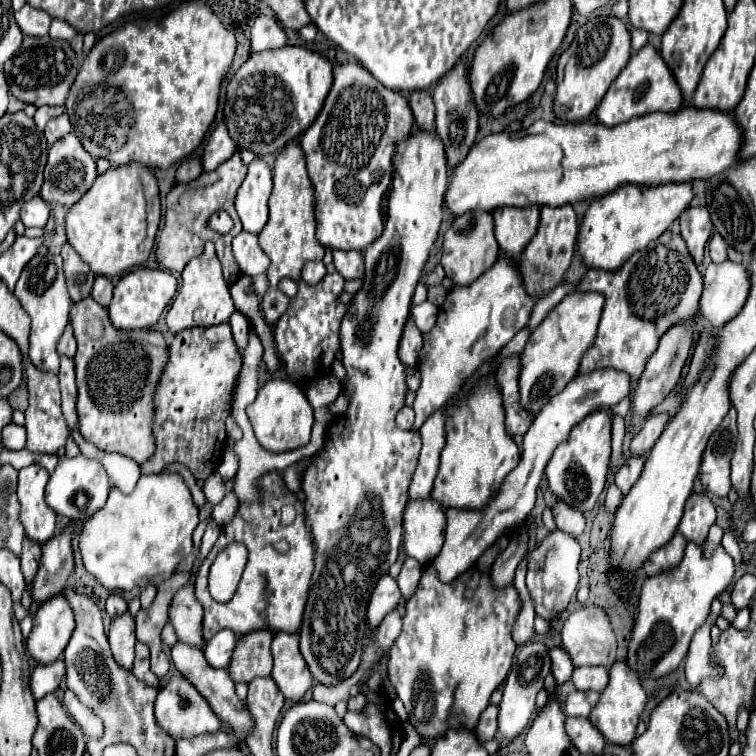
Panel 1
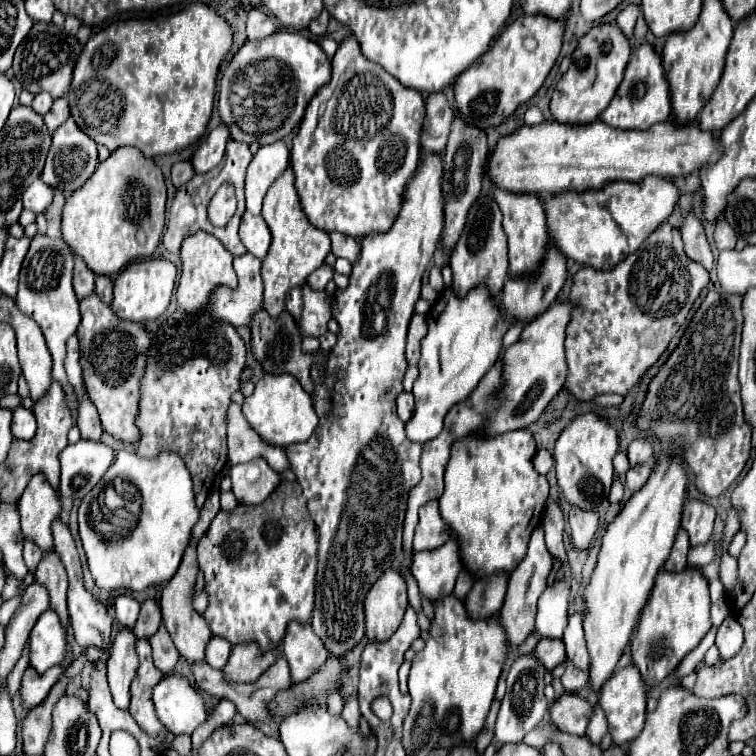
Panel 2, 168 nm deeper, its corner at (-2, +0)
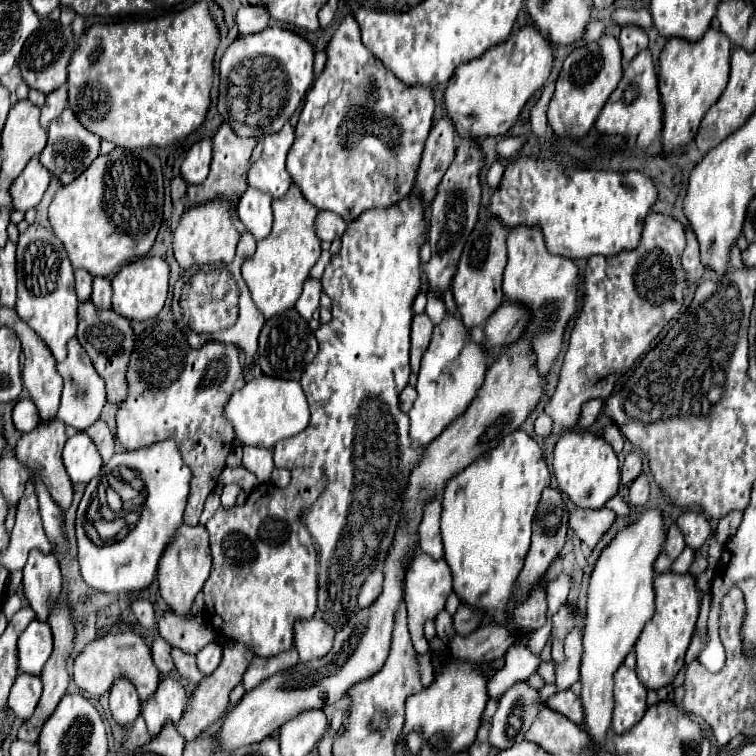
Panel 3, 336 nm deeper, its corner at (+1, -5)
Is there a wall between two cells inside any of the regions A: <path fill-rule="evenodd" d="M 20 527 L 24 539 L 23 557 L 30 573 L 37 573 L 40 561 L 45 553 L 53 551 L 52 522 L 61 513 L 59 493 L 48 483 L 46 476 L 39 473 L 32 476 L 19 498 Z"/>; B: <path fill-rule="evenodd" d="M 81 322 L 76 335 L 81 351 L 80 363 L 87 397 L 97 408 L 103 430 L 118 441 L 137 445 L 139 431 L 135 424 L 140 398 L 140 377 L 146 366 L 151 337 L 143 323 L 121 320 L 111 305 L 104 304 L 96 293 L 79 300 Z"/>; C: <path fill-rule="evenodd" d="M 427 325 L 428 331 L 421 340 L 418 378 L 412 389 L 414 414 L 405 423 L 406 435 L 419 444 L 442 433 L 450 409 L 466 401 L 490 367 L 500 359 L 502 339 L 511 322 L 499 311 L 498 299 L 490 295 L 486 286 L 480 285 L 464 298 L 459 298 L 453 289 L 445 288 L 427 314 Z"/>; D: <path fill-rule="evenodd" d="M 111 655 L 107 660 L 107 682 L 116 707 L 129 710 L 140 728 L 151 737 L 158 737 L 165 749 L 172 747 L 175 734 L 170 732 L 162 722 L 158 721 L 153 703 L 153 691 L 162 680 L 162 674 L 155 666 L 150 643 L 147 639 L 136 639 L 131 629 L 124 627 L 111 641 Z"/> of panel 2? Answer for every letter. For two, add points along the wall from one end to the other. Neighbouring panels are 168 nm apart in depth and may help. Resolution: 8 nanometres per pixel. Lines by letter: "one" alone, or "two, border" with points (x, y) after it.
A: two, border (24, 541), (32, 541), (45, 552)
B: one
C: one
D: two, border (137, 639), (134, 642), (134, 652), (138, 664), (130, 684), (127, 709)

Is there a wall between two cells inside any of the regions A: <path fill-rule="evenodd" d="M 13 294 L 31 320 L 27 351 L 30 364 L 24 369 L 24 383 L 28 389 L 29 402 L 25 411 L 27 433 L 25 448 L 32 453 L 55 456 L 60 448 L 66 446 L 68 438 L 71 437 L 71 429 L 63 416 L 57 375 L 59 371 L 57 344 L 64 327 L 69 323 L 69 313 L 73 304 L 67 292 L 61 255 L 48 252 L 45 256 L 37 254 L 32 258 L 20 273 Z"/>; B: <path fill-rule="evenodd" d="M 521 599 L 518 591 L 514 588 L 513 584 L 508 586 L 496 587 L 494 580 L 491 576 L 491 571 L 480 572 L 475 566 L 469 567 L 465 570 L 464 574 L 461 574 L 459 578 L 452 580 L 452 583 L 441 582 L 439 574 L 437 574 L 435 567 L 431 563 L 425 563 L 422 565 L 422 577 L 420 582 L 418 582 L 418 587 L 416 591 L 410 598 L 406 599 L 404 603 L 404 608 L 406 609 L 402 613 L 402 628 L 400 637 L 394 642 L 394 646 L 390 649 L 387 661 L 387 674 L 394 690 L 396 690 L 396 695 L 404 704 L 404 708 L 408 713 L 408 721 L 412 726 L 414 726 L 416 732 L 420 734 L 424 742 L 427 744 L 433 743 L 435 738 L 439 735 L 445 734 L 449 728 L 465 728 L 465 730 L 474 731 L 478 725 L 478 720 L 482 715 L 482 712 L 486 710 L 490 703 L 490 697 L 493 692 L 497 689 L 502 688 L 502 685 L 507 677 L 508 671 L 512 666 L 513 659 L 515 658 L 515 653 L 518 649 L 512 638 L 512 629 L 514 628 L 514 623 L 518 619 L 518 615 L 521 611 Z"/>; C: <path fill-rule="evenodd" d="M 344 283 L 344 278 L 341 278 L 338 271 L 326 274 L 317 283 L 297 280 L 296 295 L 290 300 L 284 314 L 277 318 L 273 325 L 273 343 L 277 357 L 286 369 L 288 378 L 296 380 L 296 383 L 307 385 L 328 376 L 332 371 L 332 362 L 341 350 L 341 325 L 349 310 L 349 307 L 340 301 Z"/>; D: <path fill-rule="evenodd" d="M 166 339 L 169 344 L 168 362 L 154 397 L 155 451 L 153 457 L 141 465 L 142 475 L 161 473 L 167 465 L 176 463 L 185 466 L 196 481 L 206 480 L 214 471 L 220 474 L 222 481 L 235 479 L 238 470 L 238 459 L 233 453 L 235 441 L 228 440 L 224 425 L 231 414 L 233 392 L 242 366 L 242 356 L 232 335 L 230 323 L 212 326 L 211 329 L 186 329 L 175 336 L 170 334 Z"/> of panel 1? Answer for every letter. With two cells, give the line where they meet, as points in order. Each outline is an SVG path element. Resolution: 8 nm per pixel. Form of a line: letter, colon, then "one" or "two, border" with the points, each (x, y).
A: two, border (30, 364), (33, 364), (38, 369), (54, 371), (56, 373)
B: one
C: one
D: two, border (228, 440), (226, 447), (220, 455), (216, 470)

